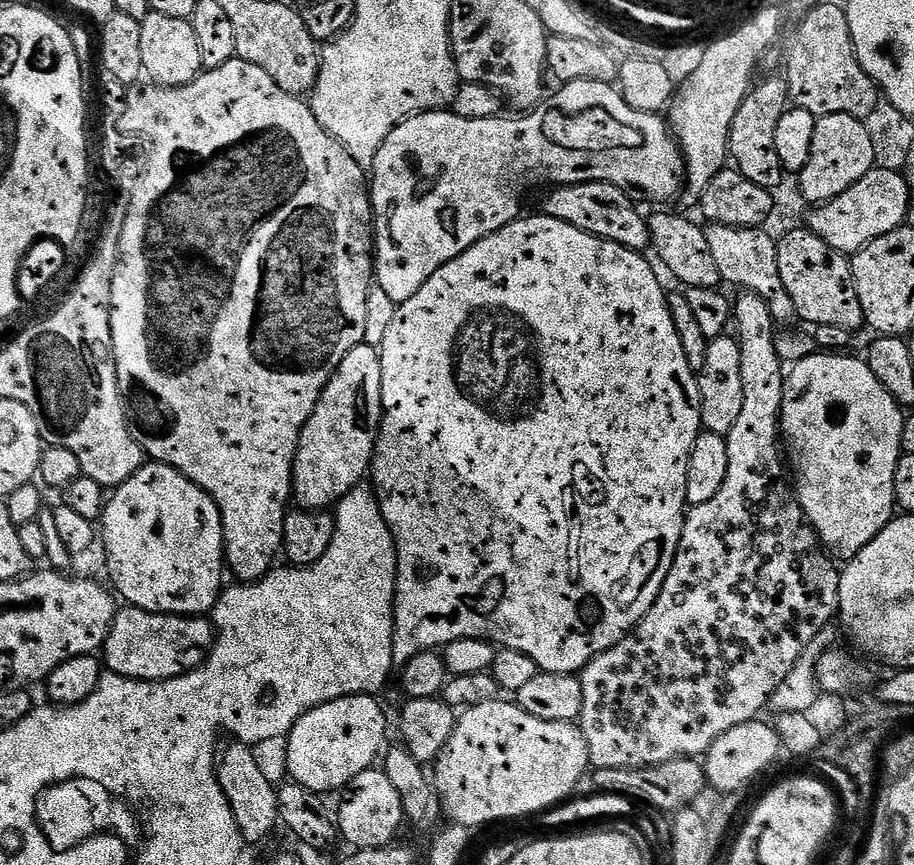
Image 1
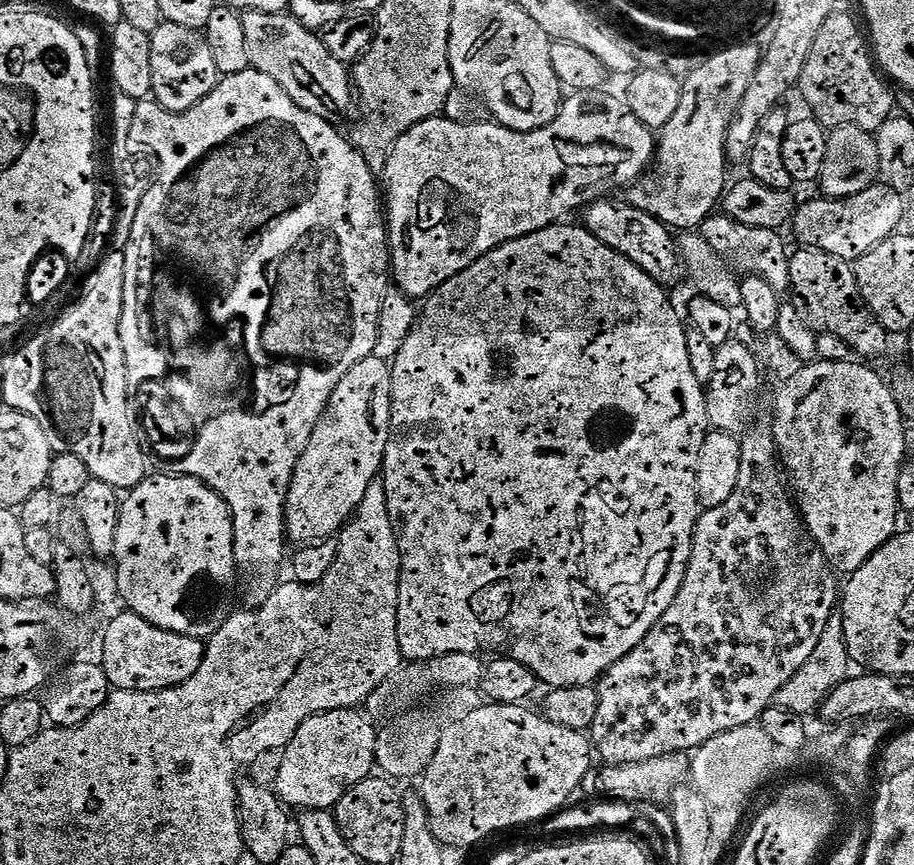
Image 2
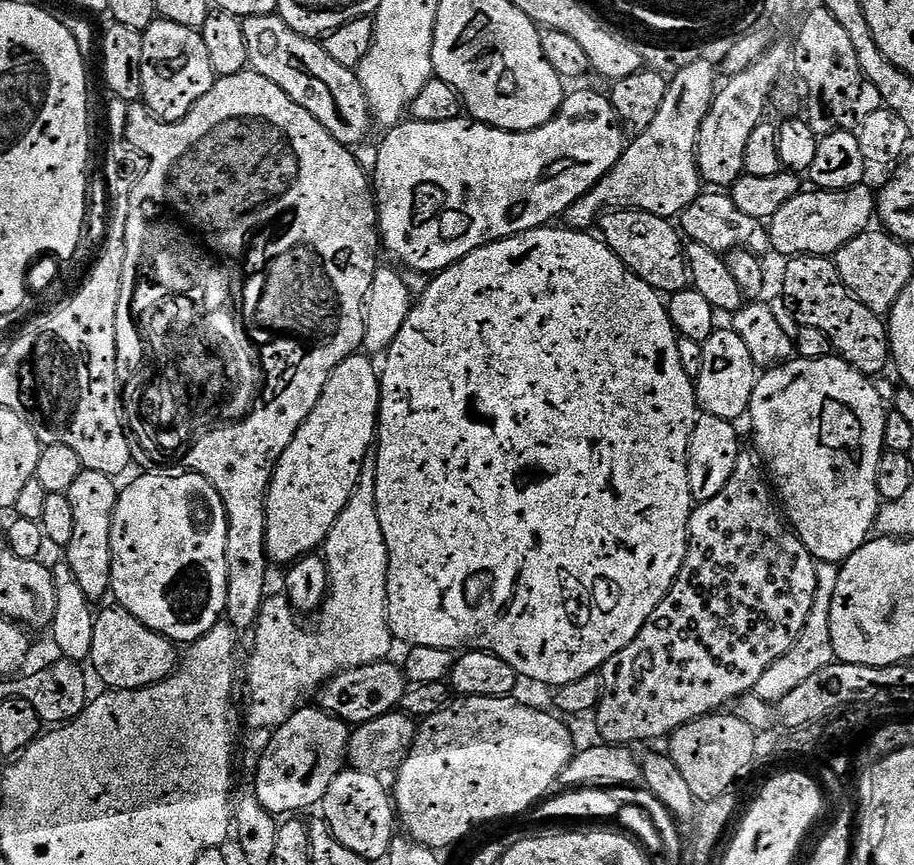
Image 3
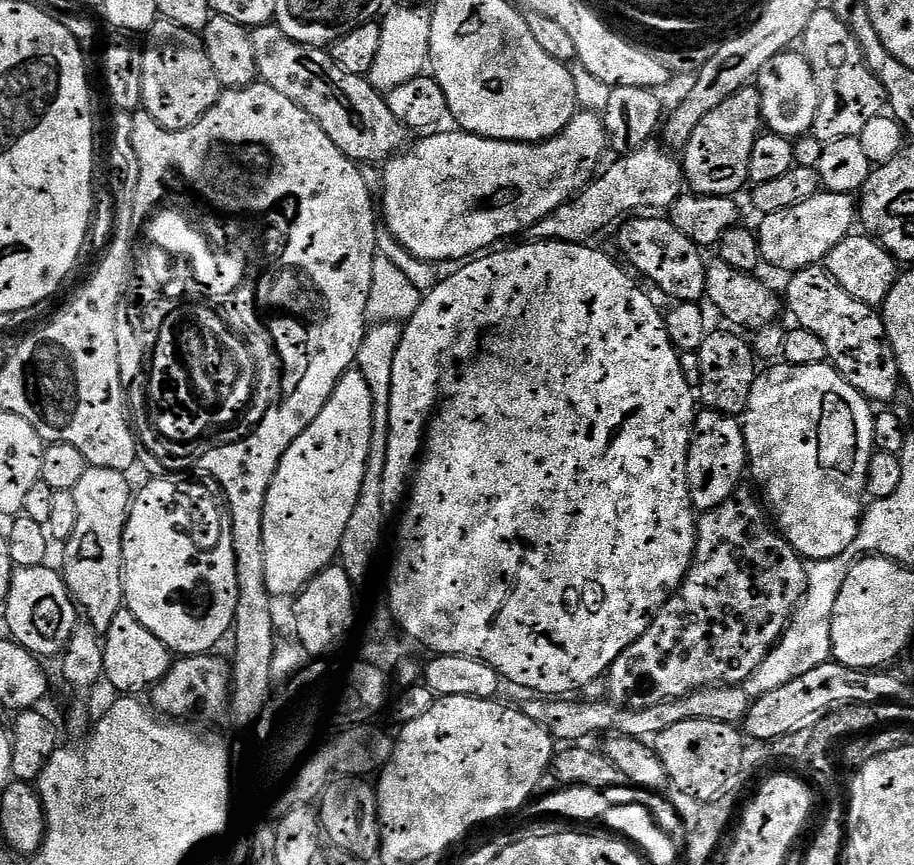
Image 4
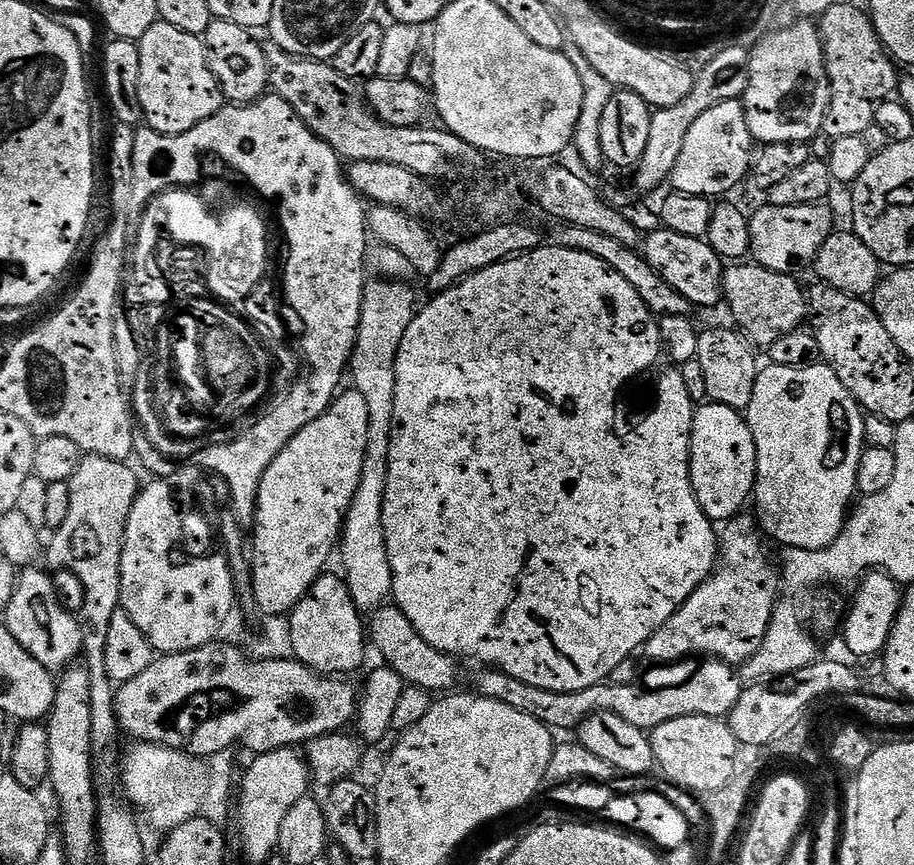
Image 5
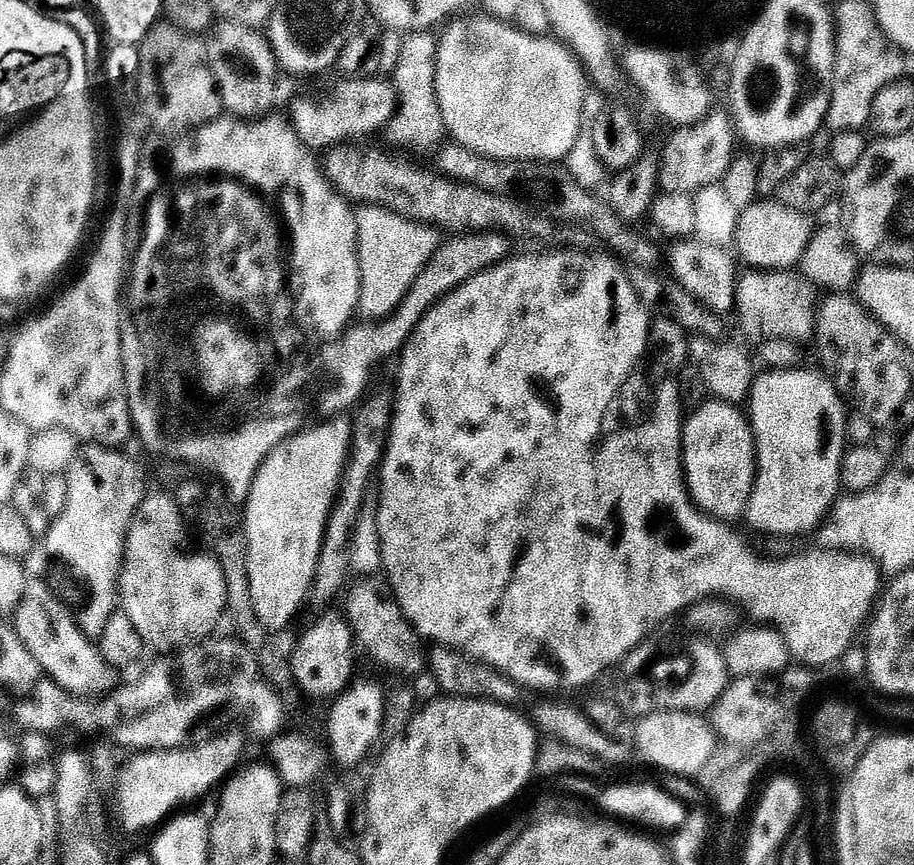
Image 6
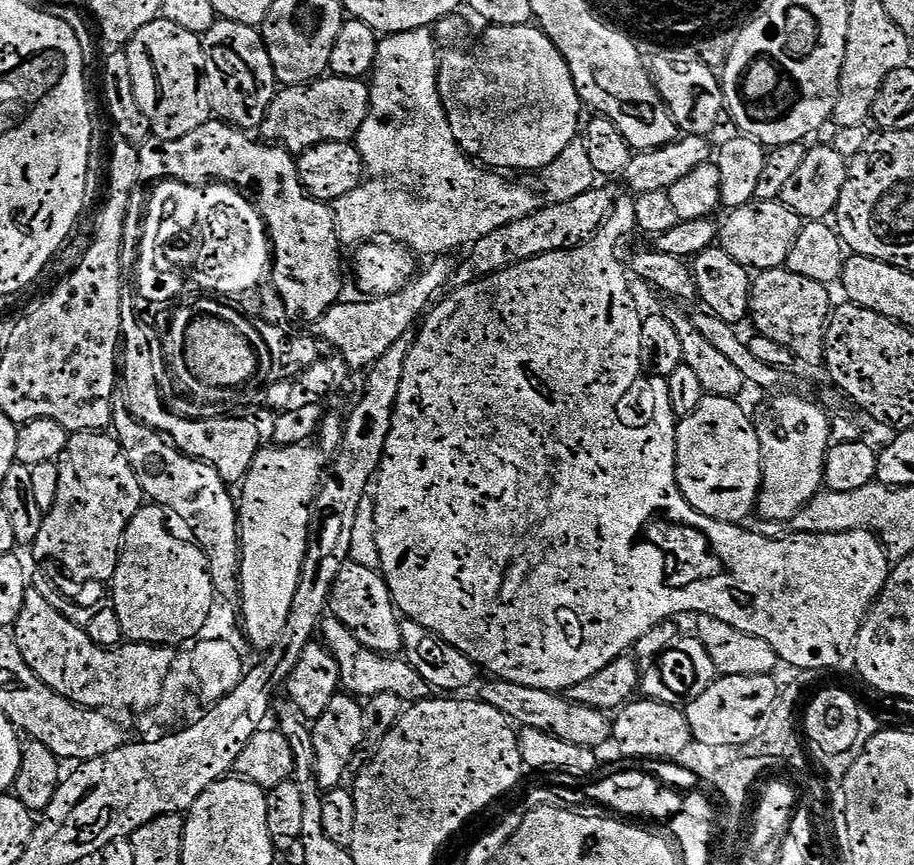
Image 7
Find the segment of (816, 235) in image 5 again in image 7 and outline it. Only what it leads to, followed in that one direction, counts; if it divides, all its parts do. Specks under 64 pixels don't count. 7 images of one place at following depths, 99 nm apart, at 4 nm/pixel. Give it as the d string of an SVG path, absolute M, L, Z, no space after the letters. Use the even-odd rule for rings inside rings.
M752 199L748 204L731 209L719 225L718 244L744 268L763 270L787 265L788 255L798 238L802 221L794 210L778 200Z

